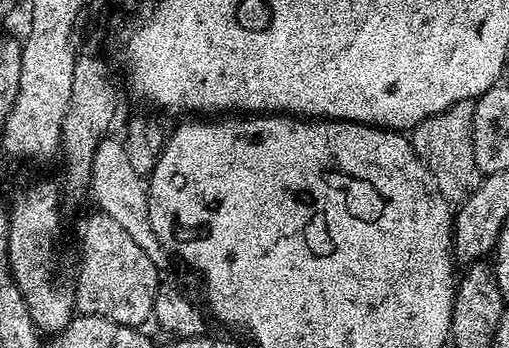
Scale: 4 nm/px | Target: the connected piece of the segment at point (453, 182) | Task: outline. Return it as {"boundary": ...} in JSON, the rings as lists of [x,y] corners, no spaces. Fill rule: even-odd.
{"boundary":[[[476,100],[460,101],[419,123],[411,131],[415,155],[431,171],[443,199],[450,203],[466,201],[478,189],[483,180],[483,170],[475,159],[473,124],[475,123]]]}

